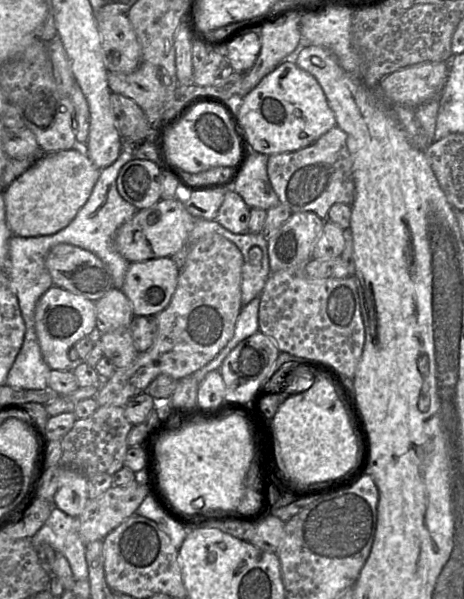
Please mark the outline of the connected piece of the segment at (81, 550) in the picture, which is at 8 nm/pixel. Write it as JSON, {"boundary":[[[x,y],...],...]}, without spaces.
{"boundary":[[[53,507],[49,518],[30,541],[35,548],[41,544],[48,544],[56,553],[61,553],[67,559],[75,581],[88,579],[86,544],[79,535],[78,518],[68,516],[57,507]]]}

